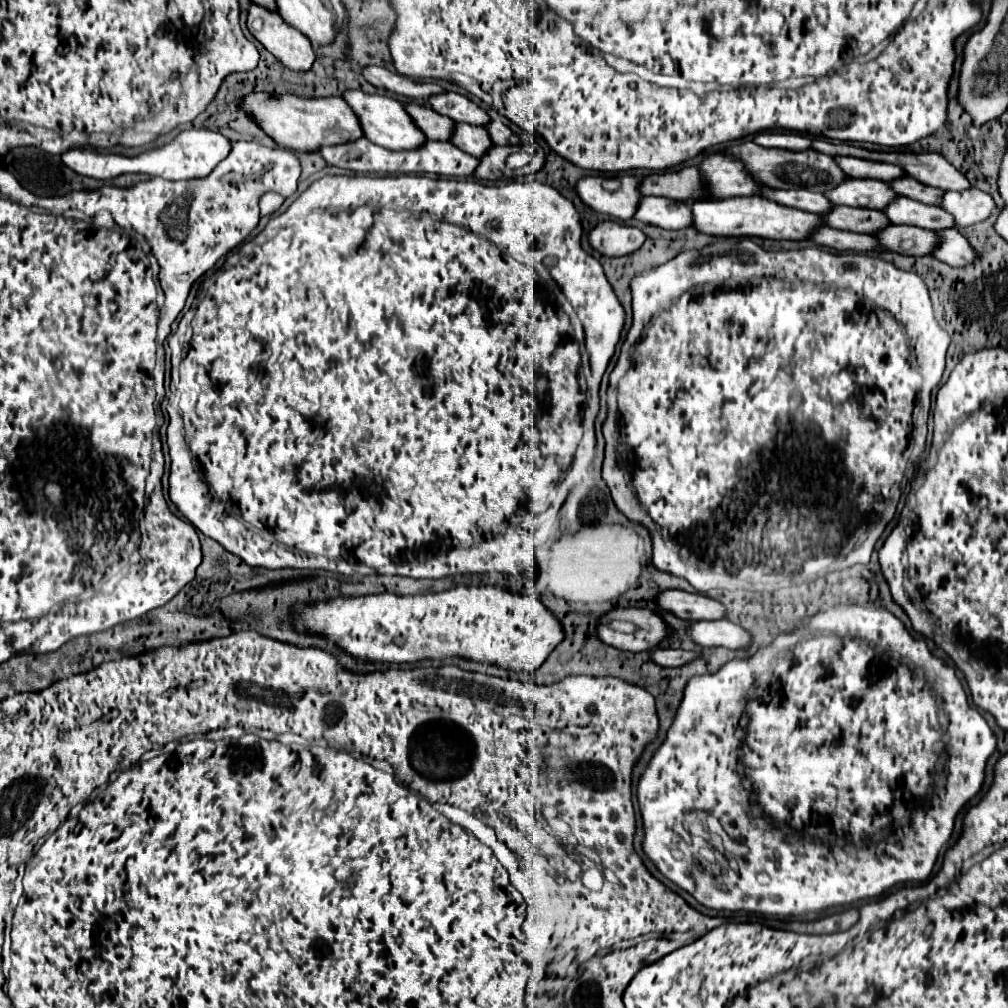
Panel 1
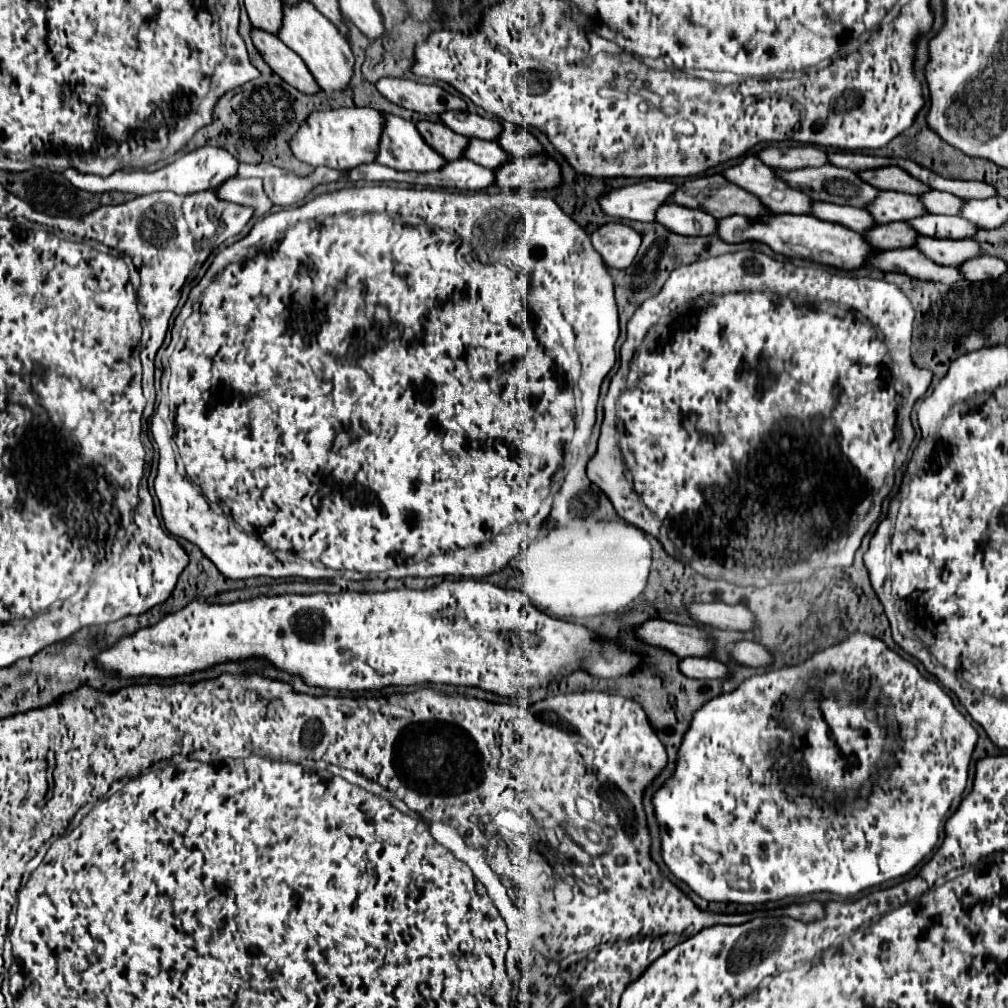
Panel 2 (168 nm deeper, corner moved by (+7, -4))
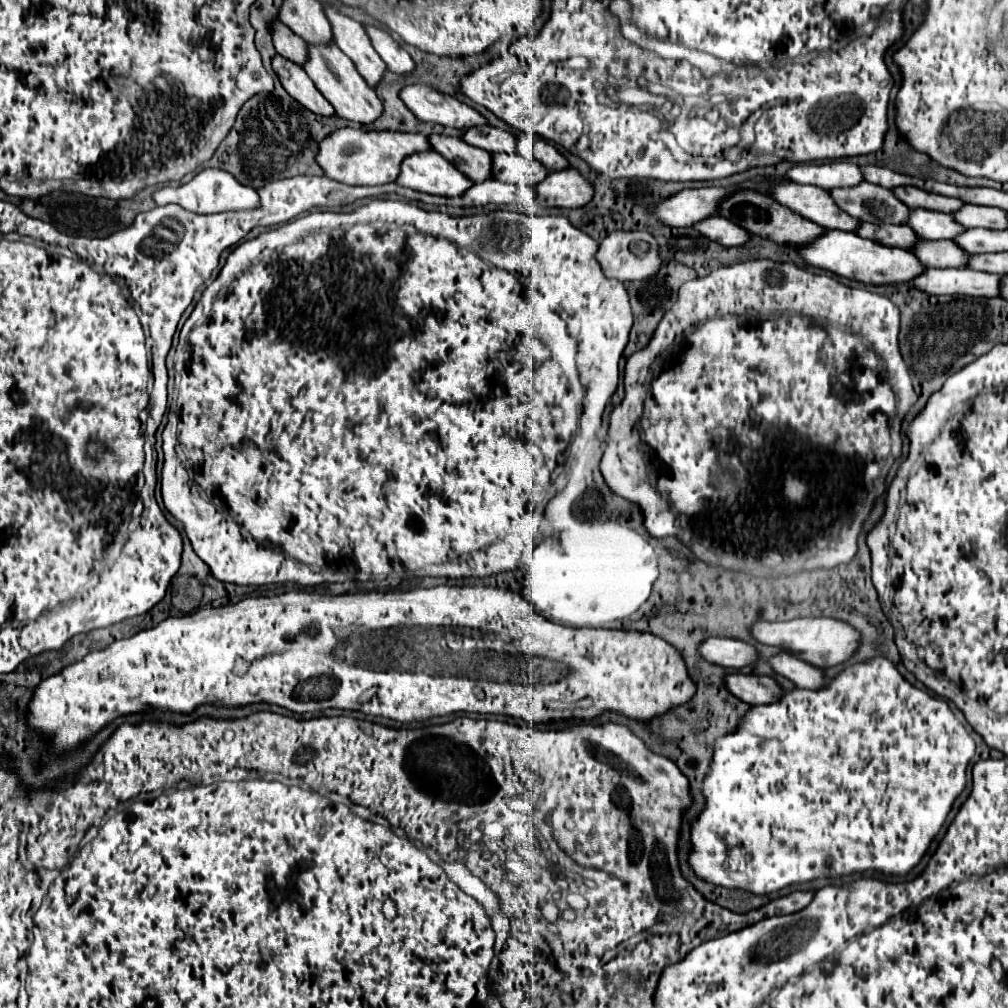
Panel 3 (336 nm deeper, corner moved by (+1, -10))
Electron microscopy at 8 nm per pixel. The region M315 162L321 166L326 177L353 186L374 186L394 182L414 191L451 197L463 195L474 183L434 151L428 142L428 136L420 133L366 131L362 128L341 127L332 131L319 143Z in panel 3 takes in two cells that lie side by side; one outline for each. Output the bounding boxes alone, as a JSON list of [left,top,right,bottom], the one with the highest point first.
[[315,127,431,186],[394,148,474,197]]

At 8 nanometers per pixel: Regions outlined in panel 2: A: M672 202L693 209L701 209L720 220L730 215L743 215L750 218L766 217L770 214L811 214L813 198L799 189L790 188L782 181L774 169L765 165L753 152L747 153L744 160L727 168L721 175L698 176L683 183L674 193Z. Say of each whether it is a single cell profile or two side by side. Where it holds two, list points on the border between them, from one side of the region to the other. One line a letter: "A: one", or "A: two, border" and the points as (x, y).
A: two, border (721, 174), (728, 180), (754, 194), (772, 213)

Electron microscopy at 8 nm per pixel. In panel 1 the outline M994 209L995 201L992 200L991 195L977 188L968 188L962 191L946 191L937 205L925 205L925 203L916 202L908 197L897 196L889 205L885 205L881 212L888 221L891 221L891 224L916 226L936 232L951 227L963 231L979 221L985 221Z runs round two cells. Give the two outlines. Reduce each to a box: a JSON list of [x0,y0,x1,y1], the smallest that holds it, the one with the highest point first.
[[937,188,995,231],[881,196,955,232]]

